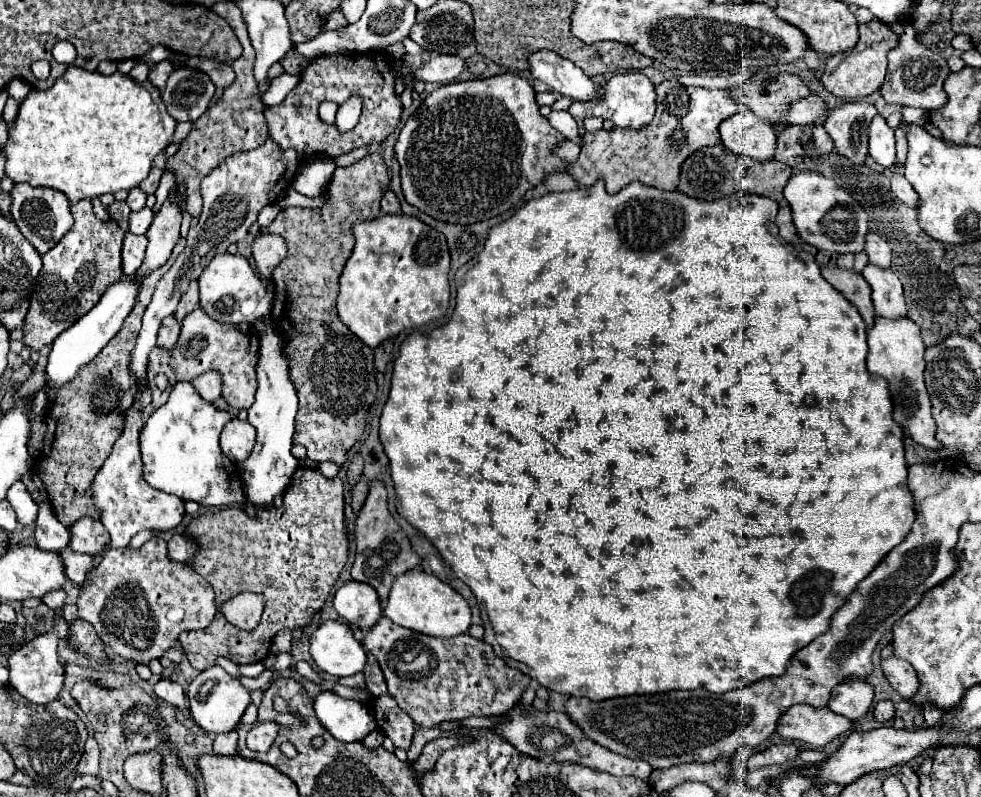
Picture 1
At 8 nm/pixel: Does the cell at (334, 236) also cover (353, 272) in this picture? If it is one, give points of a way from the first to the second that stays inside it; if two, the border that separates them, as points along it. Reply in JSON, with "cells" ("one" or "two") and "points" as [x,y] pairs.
{"cells":"two","points":[[337,308],[340,275],[350,255],[352,255],[355,245],[355,237],[352,231],[353,226],[359,222],[371,221]]}

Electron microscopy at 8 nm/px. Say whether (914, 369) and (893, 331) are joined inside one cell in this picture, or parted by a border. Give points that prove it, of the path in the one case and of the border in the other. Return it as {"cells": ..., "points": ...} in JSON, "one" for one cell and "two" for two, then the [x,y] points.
{"cells":"one","points":[[899,347]]}

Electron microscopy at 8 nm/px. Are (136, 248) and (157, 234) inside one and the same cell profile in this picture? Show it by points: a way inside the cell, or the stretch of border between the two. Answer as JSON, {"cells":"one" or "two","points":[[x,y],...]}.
{"cells":"two","points":[[132,277],[133,274],[142,266],[142,263],[144,262],[146,256],[146,249],[148,248],[149,243],[147,235]]}

